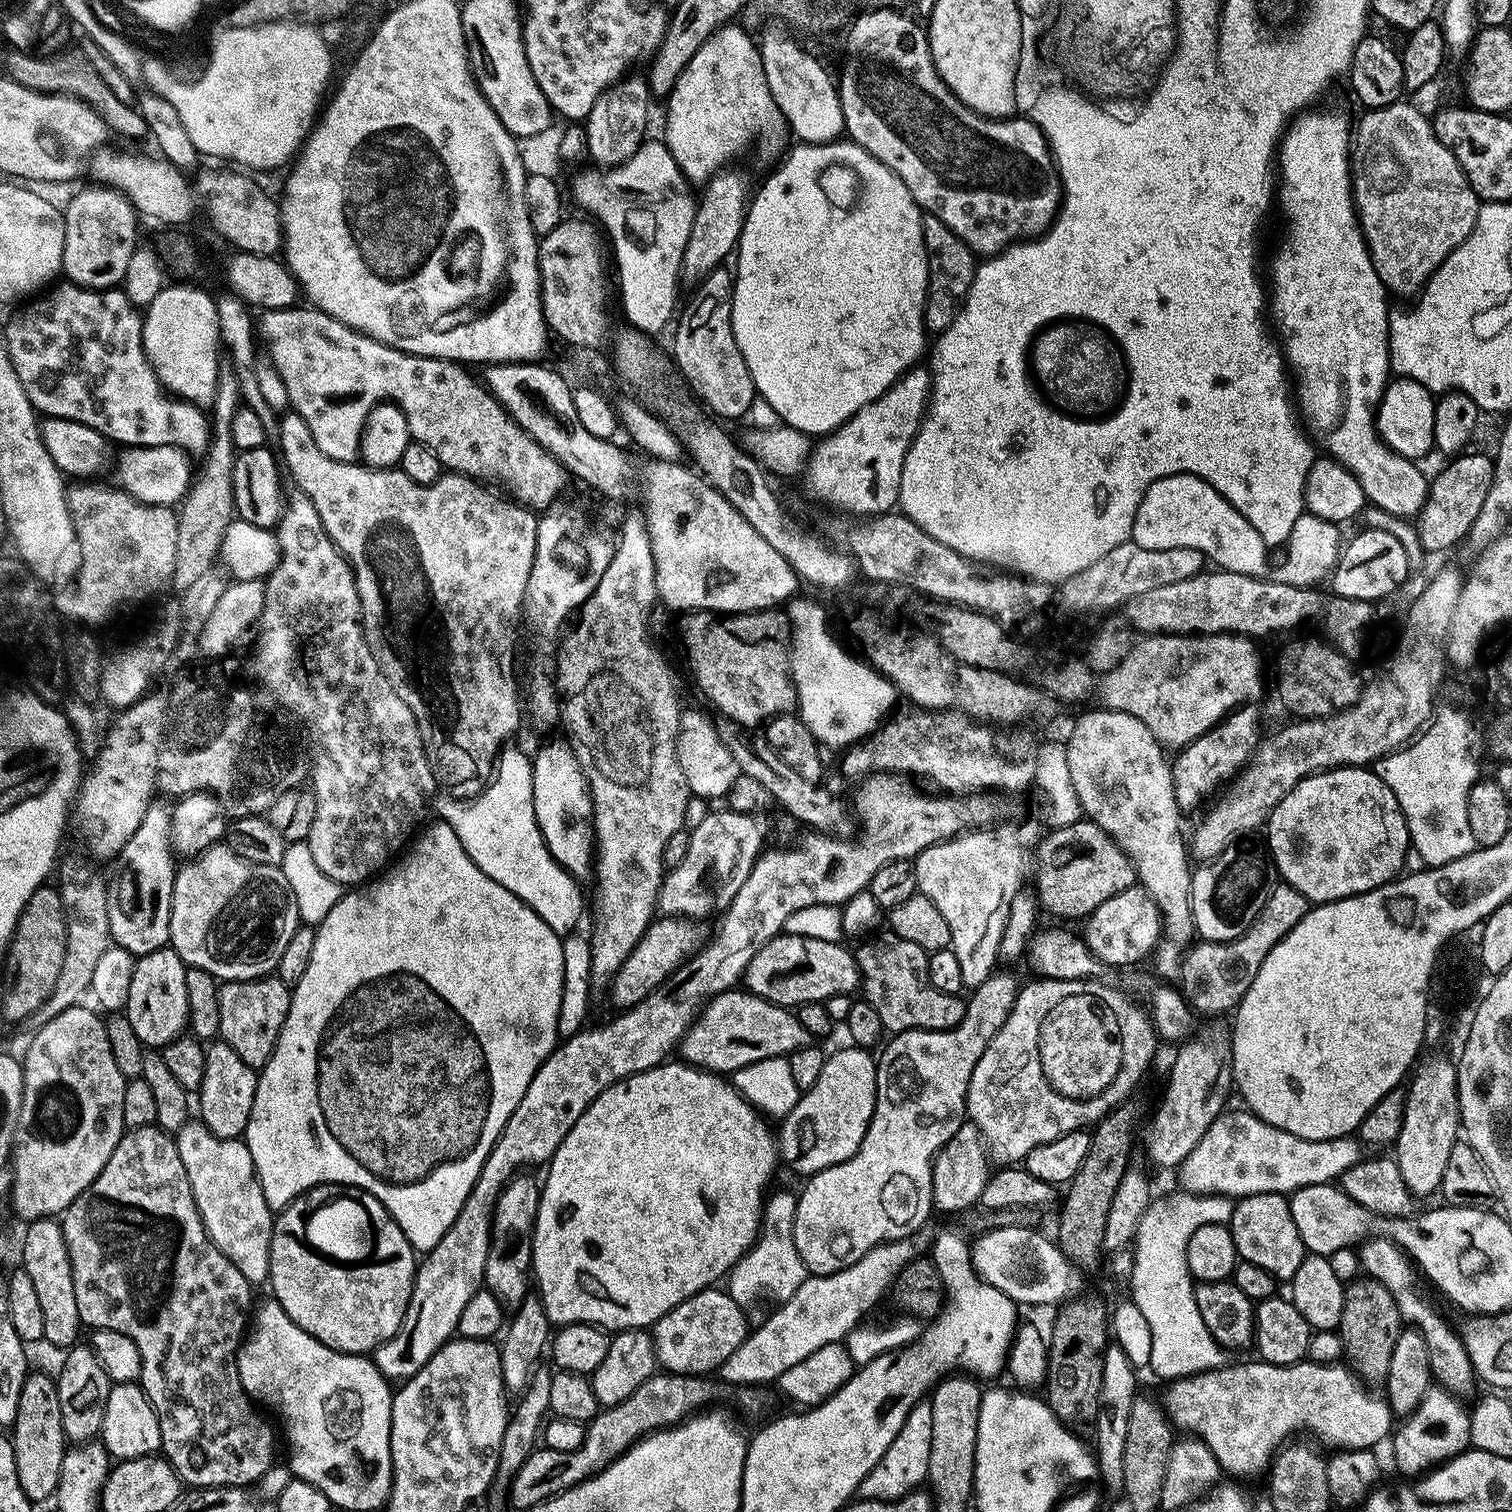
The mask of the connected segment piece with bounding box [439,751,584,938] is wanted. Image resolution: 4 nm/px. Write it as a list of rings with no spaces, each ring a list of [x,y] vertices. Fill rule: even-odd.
[[[505,751],[498,760],[500,777],[480,797],[477,795],[469,800],[455,798],[456,800],[446,801],[440,808],[439,819],[456,831],[462,846],[468,852],[468,857],[490,879],[498,882],[498,886],[510,890],[510,894],[514,894],[522,903],[532,908],[552,932],[564,938],[579,929],[576,927],[579,926],[580,915],[584,912],[584,902],[580,898],[579,890],[581,887],[578,881],[552,856],[551,850],[544,841],[544,835],[540,832],[540,823],[534,810],[533,761],[524,752],[507,752]]]

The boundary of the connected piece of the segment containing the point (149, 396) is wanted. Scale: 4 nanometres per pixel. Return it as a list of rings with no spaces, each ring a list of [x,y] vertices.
[[[69,282],[62,284],[49,296],[41,295],[25,303],[25,308],[14,313],[12,321],[3,329],[9,356],[37,413],[53,420],[78,422],[100,432],[107,441],[124,444],[129,449],[176,447],[192,458],[207,457],[212,445],[209,417],[195,404],[173,398],[160,384],[144,352],[145,317],[130,302],[127,292],[88,291]]]

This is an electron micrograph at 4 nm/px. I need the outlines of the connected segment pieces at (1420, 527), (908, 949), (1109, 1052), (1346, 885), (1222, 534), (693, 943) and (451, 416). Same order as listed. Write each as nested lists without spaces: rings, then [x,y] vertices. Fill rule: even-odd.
[[[1468,455],[1453,459],[1449,463],[1453,464],[1437,480],[1431,481],[1428,500],[1415,521],[1416,532],[1420,535],[1418,544],[1425,553],[1448,552],[1473,535],[1482,508],[1486,505],[1487,495],[1495,482],[1496,466],[1491,455]]]
[[[891,934],[885,940],[872,940],[860,949],[855,949],[856,965],[860,968],[862,996],[867,1004],[878,1010],[882,1017],[885,1033],[901,1032],[950,1032],[957,1028],[968,1009],[967,1003],[956,996],[940,993],[931,982],[928,969],[930,953],[922,950],[922,946],[914,946],[914,942],[906,942],[906,938],[898,938]]]
[[[1096,996],[1090,1000],[1064,1000],[1064,1004],[1048,1016],[1048,1024],[1044,1024],[1044,1044],[1040,1044],[1040,1048],[1044,1048],[1044,1068],[1048,1068],[1048,1076],[1052,1076],[1058,1094],[1080,1100],[1083,1096],[1092,1099],[1092,1092],[1102,1095],[1118,1076],[1122,1063],[1118,1034],[1118,1018],[1105,1001]]]
[[[1338,768],[1319,775],[1310,776],[1293,790],[1292,793],[1274,810],[1266,825],[1268,832],[1267,851],[1270,853],[1271,863],[1280,871],[1279,879],[1290,885],[1298,894],[1305,896],[1309,905],[1319,906],[1321,904],[1336,904],[1340,900],[1349,900],[1355,896],[1364,896],[1367,892],[1373,892],[1379,888],[1386,887],[1405,871],[1408,854],[1412,848],[1412,836],[1408,833],[1408,820],[1404,817],[1404,811],[1400,808],[1398,798],[1386,786],[1384,779],[1375,771],[1363,768]]]
[[[1171,476],[1150,486],[1150,490],[1146,494],[1146,498],[1142,498],[1142,506],[1134,518],[1131,543],[1142,546],[1142,550],[1151,552],[1198,550],[1203,554],[1205,561],[1212,563],[1213,560],[1219,571],[1230,574],[1264,578],[1270,572],[1270,565],[1268,566],[1270,549],[1262,538],[1262,534],[1258,534],[1258,530],[1254,530],[1254,526],[1250,526],[1248,519],[1227,498],[1218,494],[1218,490],[1214,490],[1214,486],[1210,486],[1197,476]]]
[[[660,918],[653,922],[646,935],[640,939],[634,954],[622,966],[622,970],[611,981],[612,1004],[616,1010],[635,1008],[637,1004],[647,1000],[673,972],[677,972],[686,958],[701,947],[699,923],[691,919]]]
[[[297,307],[264,312],[258,320],[258,332],[268,344],[272,344],[272,367],[282,374],[286,390],[290,394],[291,411],[304,419],[318,442],[318,450],[326,458],[334,458],[343,464],[360,460],[360,443],[368,413],[382,403],[398,405],[409,423],[412,439],[426,446],[438,458],[441,467],[469,479],[490,480],[504,484],[511,499],[529,510],[548,510],[568,488],[570,473],[567,468],[546,452],[542,445],[535,444],[509,416],[500,401],[488,391],[483,383],[476,384],[467,367],[447,360],[428,360],[424,356],[408,356],[385,344],[379,344],[370,336],[361,336],[347,328],[333,316],[319,310],[300,312]]]

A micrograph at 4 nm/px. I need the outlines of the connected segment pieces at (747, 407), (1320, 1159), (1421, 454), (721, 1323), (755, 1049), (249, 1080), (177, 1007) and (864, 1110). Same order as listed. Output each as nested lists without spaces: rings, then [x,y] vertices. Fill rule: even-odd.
[[[724,266],[717,268],[698,285],[693,291],[696,293],[693,294],[692,301],[686,306],[683,305],[684,317],[679,317],[674,328],[675,367],[680,369],[681,375],[692,390],[693,397],[697,401],[700,399],[709,408],[707,411],[721,421],[740,420],[758,404],[758,393],[754,386],[754,378],[750,374],[750,366],[746,366],[746,358],[742,358],[742,350],[738,350],[738,342],[734,338],[734,276],[726,269]]]
[[[1230,1110],[1216,1119],[1199,1146],[1179,1167],[1177,1176],[1183,1193],[1226,1196],[1231,1200],[1264,1193],[1290,1196],[1310,1185],[1333,1183],[1365,1159],[1363,1143],[1355,1137],[1310,1142],[1270,1127],[1251,1112],[1243,1111]]]
[[[1395,377],[1389,383],[1376,410],[1376,429],[1380,439],[1392,451],[1413,462],[1421,462],[1435,449],[1437,399],[1423,381],[1416,380]]]
[[[720,1290],[699,1292],[656,1324],[656,1359],[665,1373],[697,1378],[719,1373],[727,1359],[748,1339],[750,1327],[746,1308],[727,1291],[716,1291]]]
[[[733,990],[708,1001],[680,1041],[678,1052],[693,1068],[713,1074],[735,1074],[758,1062],[783,1060],[813,1044],[814,1037],[802,1026],[795,1011],[771,1004],[747,990]]]
[[[212,1042],[206,1048],[206,1074],[202,1078],[202,1086],[198,1093],[200,1099],[200,1116],[199,1123],[205,1124],[208,1129],[215,1134],[220,1140],[239,1140],[245,1135],[250,1126],[250,1118],[254,1114],[254,1098],[258,1094],[260,1078],[257,1069],[246,1066],[234,1050],[223,1042]]]
[[[171,948],[141,957],[135,963],[124,1015],[132,1024],[143,1047],[162,1050],[166,1045],[179,1039],[189,1027],[187,969],[187,965],[181,962],[180,956]]]
[[[848,1046],[837,1056],[829,1055],[824,1061],[822,1078],[801,1095],[798,1106],[789,1116],[783,1117],[780,1128],[780,1152],[784,1160],[804,1178],[817,1172],[850,1162],[862,1146],[870,1130],[876,1109],[876,1065],[867,1051]]]

